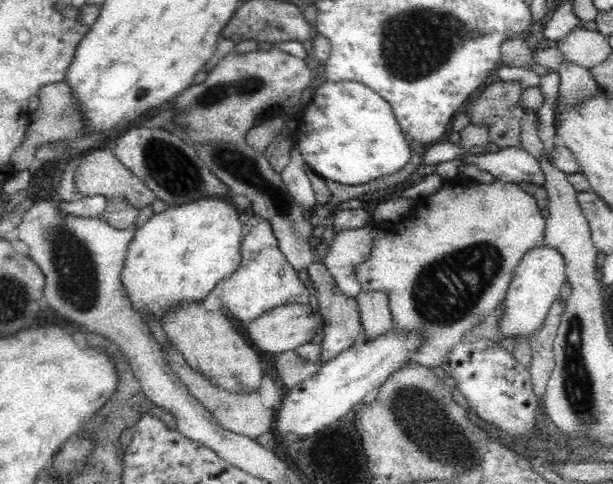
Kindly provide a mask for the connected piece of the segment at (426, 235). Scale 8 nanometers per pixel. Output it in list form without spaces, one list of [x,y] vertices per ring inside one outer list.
[[[452,179],[444,180],[442,187],[434,194],[416,200],[413,207],[406,213],[399,222],[382,223],[376,231],[376,235],[372,237],[372,243],[368,245],[368,257],[354,265],[354,278],[360,285],[360,292],[375,292],[382,290],[386,292],[388,298],[388,308],[394,322],[395,329],[401,329],[402,332],[410,335],[416,334],[420,345],[414,355],[415,361],[426,368],[441,368],[444,369],[444,356],[449,354],[449,351],[455,345],[462,342],[464,336],[472,331],[474,327],[480,325],[481,322],[496,309],[496,306],[502,302],[505,296],[506,289],[510,283],[513,271],[522,259],[522,256],[532,248],[538,248],[538,245],[544,245],[545,220],[540,214],[540,209],[536,206],[536,200],[521,188],[516,186],[516,183],[506,183],[500,180],[492,181],[490,184],[472,183],[470,179]]]

